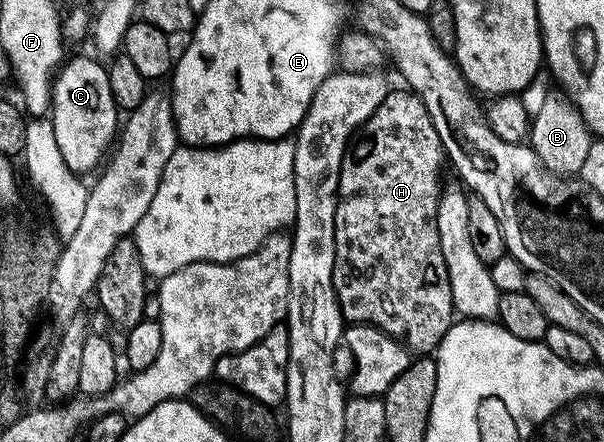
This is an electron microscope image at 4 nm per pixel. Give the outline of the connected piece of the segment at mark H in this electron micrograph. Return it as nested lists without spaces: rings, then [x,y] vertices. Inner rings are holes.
[[[407,88],[393,89],[378,104],[378,108],[360,127],[351,143],[350,152],[345,154],[340,173],[340,192],[336,204],[336,259],[334,260],[334,292],[340,305],[340,315],[345,323],[377,326],[391,338],[401,339],[409,351],[416,356],[428,356],[439,351],[440,341],[446,336],[454,321],[452,297],[450,296],[450,276],[446,272],[446,260],[442,260],[442,244],[438,244],[438,200],[442,189],[440,165],[445,165],[446,155],[438,132],[434,132],[434,120],[426,112],[426,104],[417,94]]]

